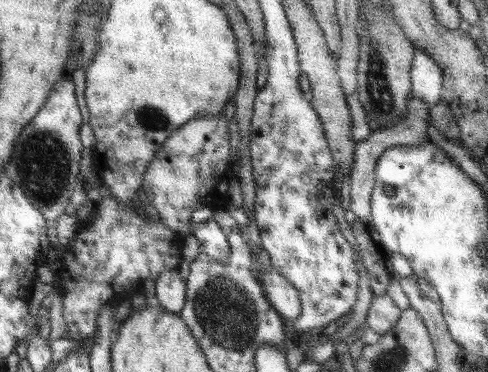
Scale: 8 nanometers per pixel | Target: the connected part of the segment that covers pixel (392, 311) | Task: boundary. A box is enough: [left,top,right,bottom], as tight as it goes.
[363,295,401,335]

